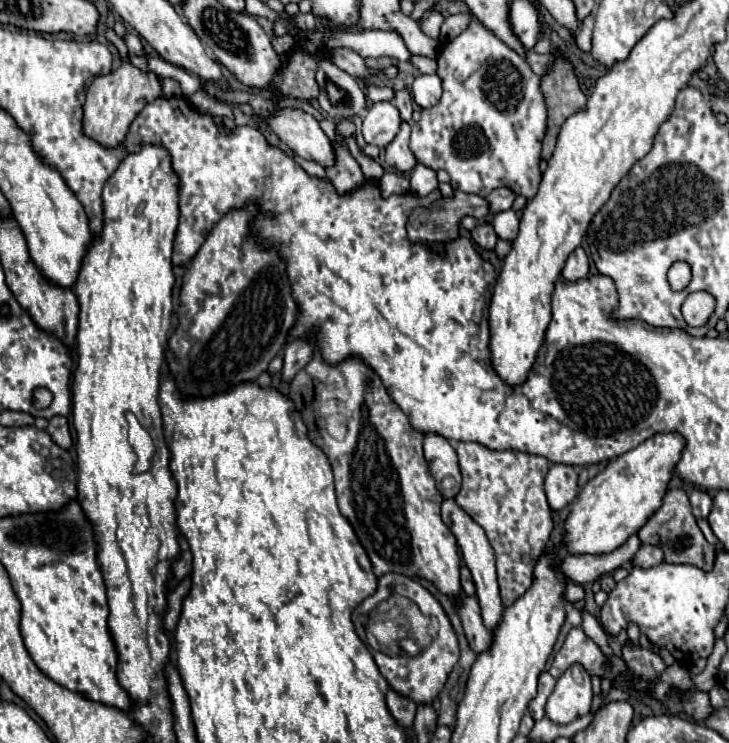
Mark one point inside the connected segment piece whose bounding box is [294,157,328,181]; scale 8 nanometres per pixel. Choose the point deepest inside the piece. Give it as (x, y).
(310, 167)

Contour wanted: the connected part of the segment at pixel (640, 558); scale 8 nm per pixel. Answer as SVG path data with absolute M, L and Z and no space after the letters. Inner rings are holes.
M642 545L634 557L634 565L640 565L640 567L654 567L654 565L660 565L662 561L664 561L664 553L656 545Z

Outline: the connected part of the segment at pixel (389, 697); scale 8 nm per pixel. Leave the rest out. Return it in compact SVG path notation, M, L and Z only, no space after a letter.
M390 689L386 693L386 703L388 703L392 717L398 721L400 727L412 727L414 715L416 715L416 703L412 699L408 699L408 697L396 693L394 689Z

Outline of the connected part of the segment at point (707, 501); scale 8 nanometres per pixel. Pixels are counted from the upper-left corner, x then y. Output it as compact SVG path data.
M694 487L690 493L690 505L692 505L694 517L708 517L712 509L712 497L708 495L708 491Z

